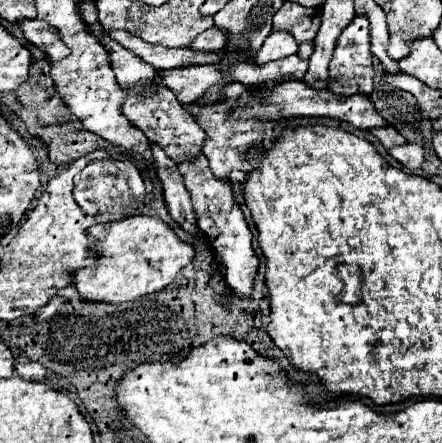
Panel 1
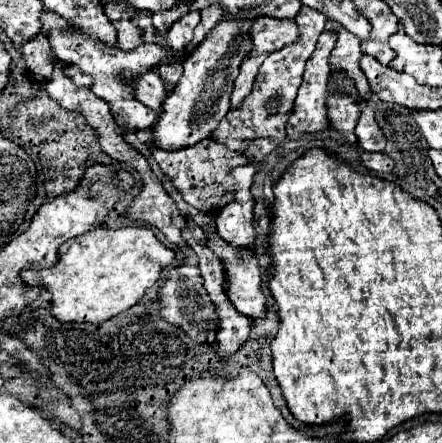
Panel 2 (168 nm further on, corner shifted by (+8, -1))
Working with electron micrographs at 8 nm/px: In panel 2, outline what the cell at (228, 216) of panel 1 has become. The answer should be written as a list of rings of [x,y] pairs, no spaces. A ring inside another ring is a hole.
[[[218,234],[208,238],[208,246],[222,258],[228,270],[228,298],[236,310],[248,318],[266,318],[266,294],[260,288],[262,270],[256,256],[248,256],[248,252],[236,252],[236,248],[224,244]]]

